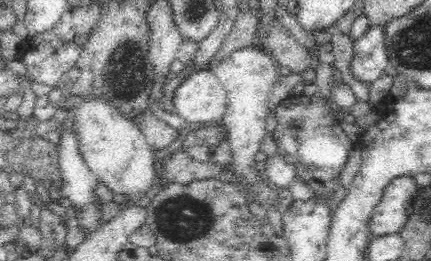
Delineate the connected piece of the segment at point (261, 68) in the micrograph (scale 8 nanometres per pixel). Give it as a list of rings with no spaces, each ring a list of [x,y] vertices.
[[[256,45],[239,49],[232,55],[222,58],[214,68],[215,76],[228,94],[227,107],[221,121],[229,133],[229,162],[224,166],[234,173],[232,182],[241,189],[249,201],[258,203],[266,210],[272,207],[278,209],[278,205],[283,205],[282,201],[285,199],[285,195],[266,183],[256,170],[256,153],[265,133],[268,95],[279,76],[278,68],[275,59]]]

